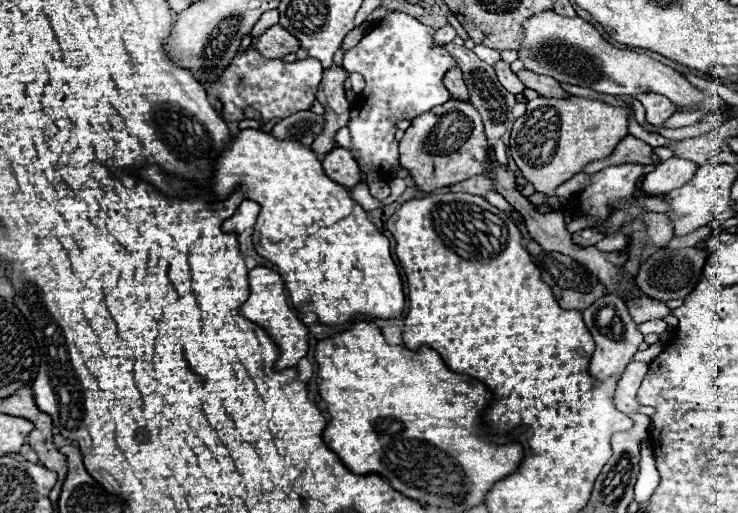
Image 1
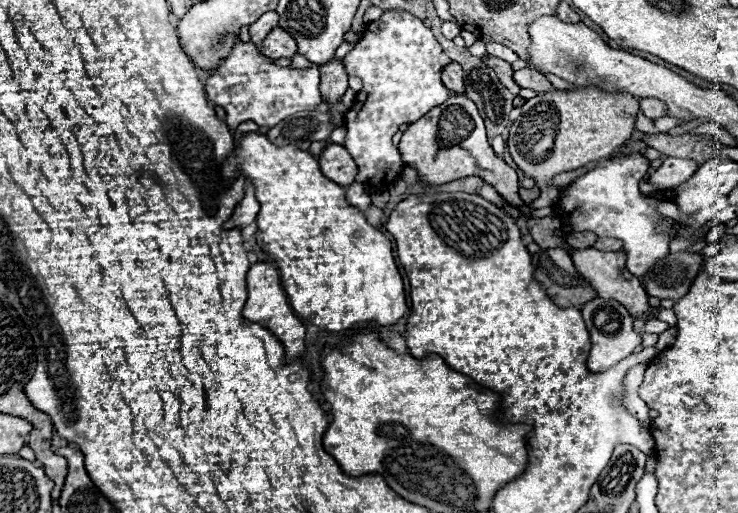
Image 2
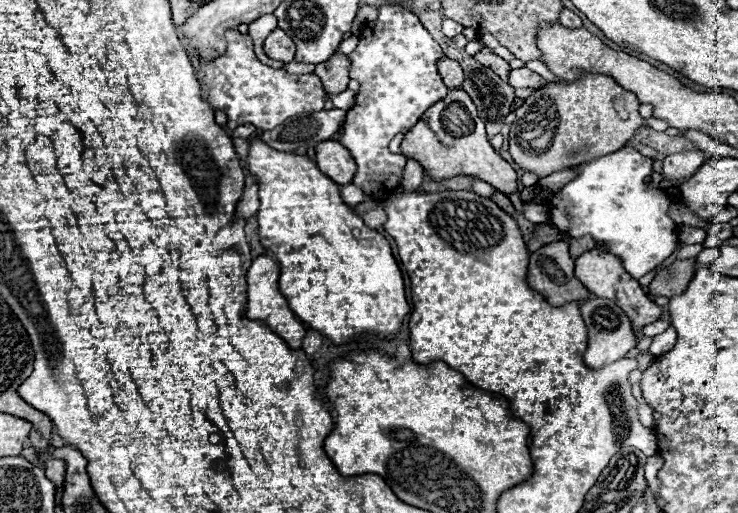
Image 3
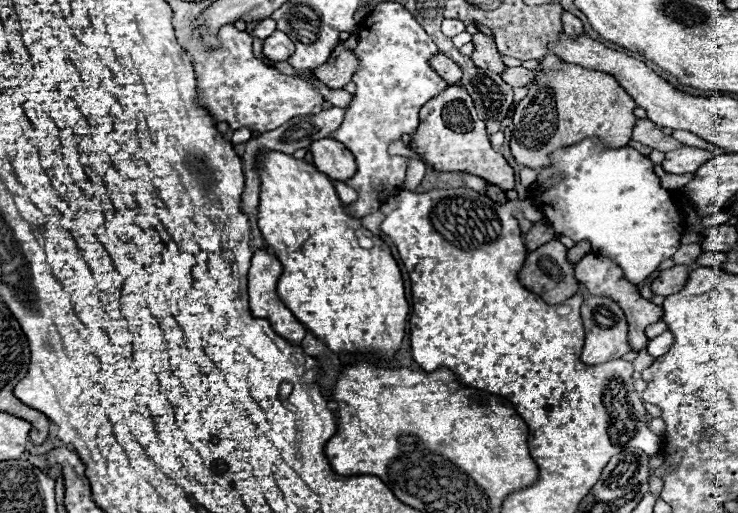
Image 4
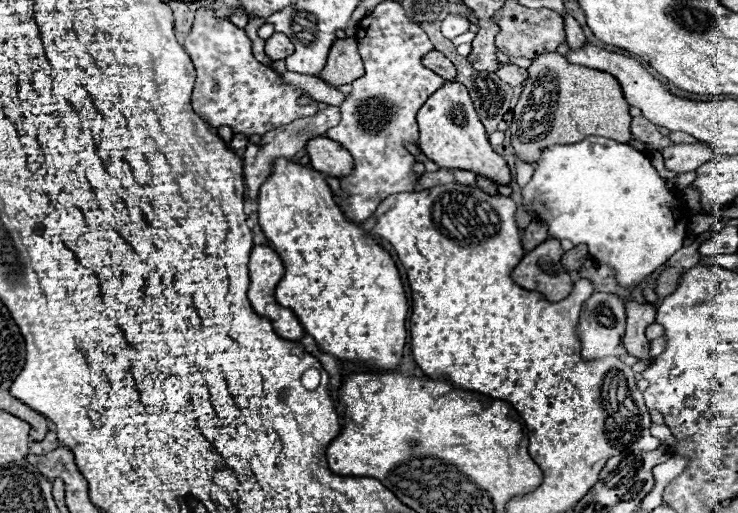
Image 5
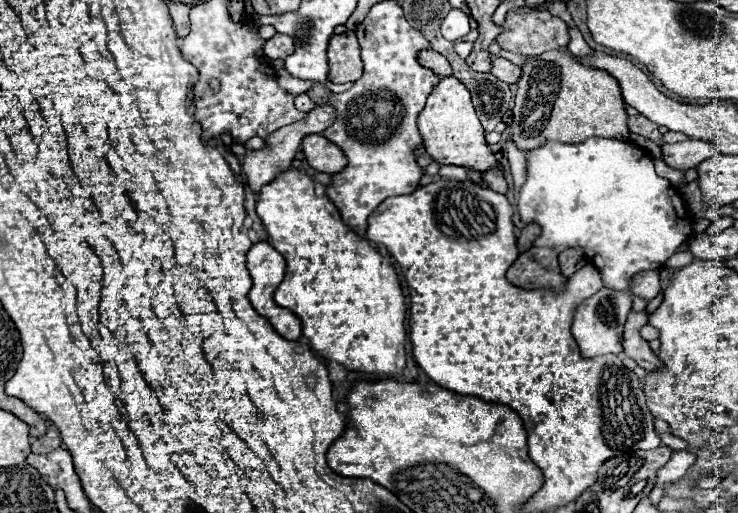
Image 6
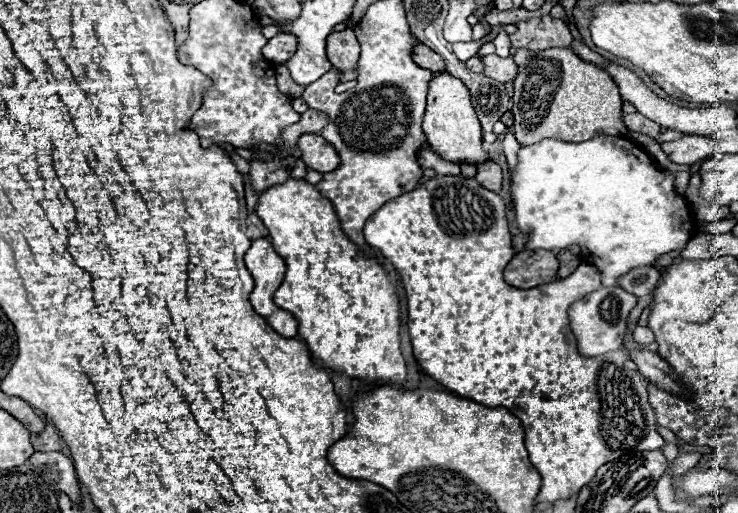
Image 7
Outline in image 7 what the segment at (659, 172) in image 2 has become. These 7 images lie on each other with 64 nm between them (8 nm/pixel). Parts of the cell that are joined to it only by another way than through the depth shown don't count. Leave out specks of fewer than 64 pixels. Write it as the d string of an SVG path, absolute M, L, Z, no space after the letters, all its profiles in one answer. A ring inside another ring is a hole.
M686 134L680 140L664 142L662 150L670 158L670 162L692 166L692 164L696 164L700 160L706 160L706 158L714 156L716 142L712 138L706 138L706 136L690 136L690 134Z

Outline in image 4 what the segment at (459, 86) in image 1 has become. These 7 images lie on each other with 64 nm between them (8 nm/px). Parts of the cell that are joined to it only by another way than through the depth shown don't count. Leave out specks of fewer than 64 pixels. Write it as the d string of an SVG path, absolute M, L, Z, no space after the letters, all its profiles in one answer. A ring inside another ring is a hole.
M436 54L436 56L430 60L430 66L432 66L448 84L460 84L460 76L462 76L460 66L456 66L456 62L452 62L450 58L446 58L444 54Z

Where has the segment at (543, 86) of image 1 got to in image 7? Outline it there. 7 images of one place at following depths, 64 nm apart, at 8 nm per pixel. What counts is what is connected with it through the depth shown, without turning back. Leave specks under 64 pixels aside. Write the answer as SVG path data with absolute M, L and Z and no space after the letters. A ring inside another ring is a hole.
M490 54L490 56L484 56L482 62L486 64L484 74L488 78L498 80L498 82L512 82L518 74L518 66L514 64L512 56L510 58L500 58L496 54Z

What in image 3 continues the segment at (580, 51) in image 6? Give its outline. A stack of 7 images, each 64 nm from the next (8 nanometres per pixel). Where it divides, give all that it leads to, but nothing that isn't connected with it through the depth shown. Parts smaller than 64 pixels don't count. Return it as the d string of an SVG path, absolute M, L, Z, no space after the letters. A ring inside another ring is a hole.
M562 8L560 12L560 24L566 26L566 28L580 28L582 26L582 20L568 8Z

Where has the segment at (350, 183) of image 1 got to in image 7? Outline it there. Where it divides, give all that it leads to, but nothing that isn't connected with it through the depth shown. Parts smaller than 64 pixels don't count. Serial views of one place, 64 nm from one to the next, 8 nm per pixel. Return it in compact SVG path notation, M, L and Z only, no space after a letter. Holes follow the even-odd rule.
M304 134L298 140L298 148L302 152L302 160L308 168L316 172L332 172L336 166L340 166L340 156L336 154L334 146L330 142L324 142L318 134Z

